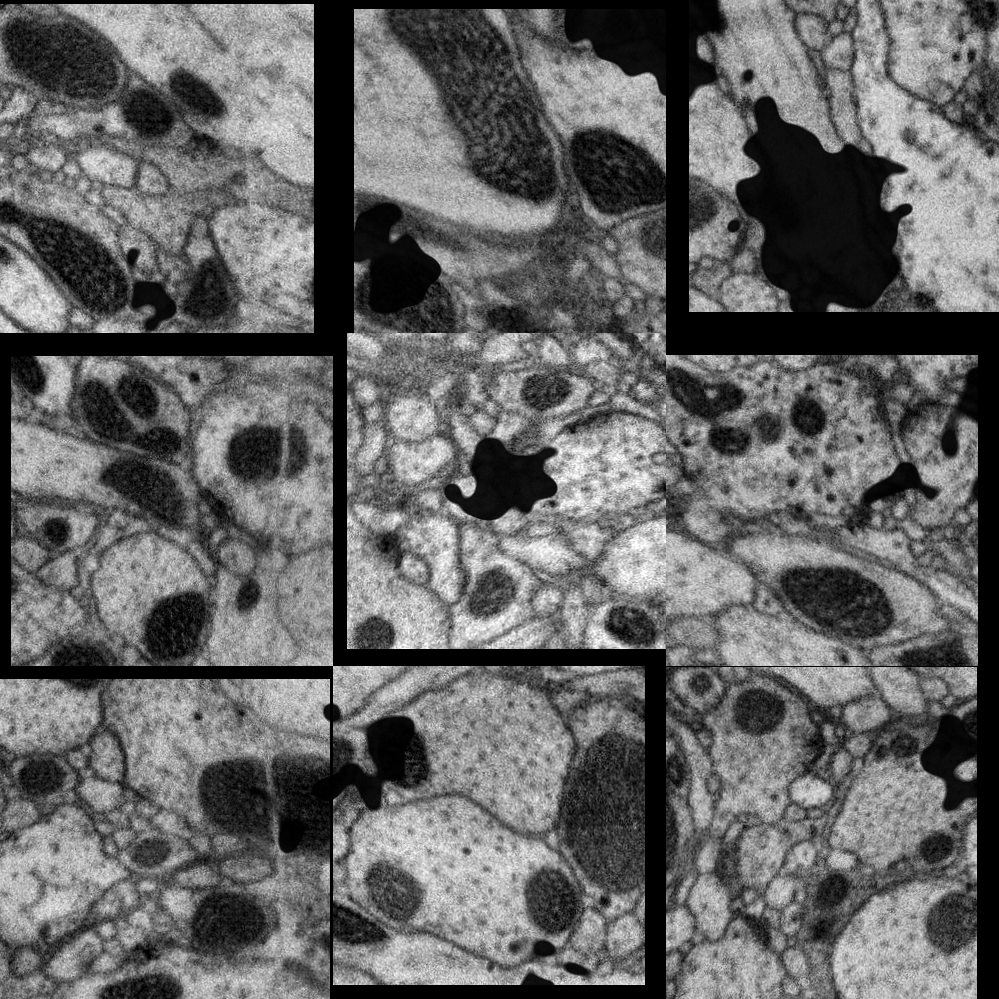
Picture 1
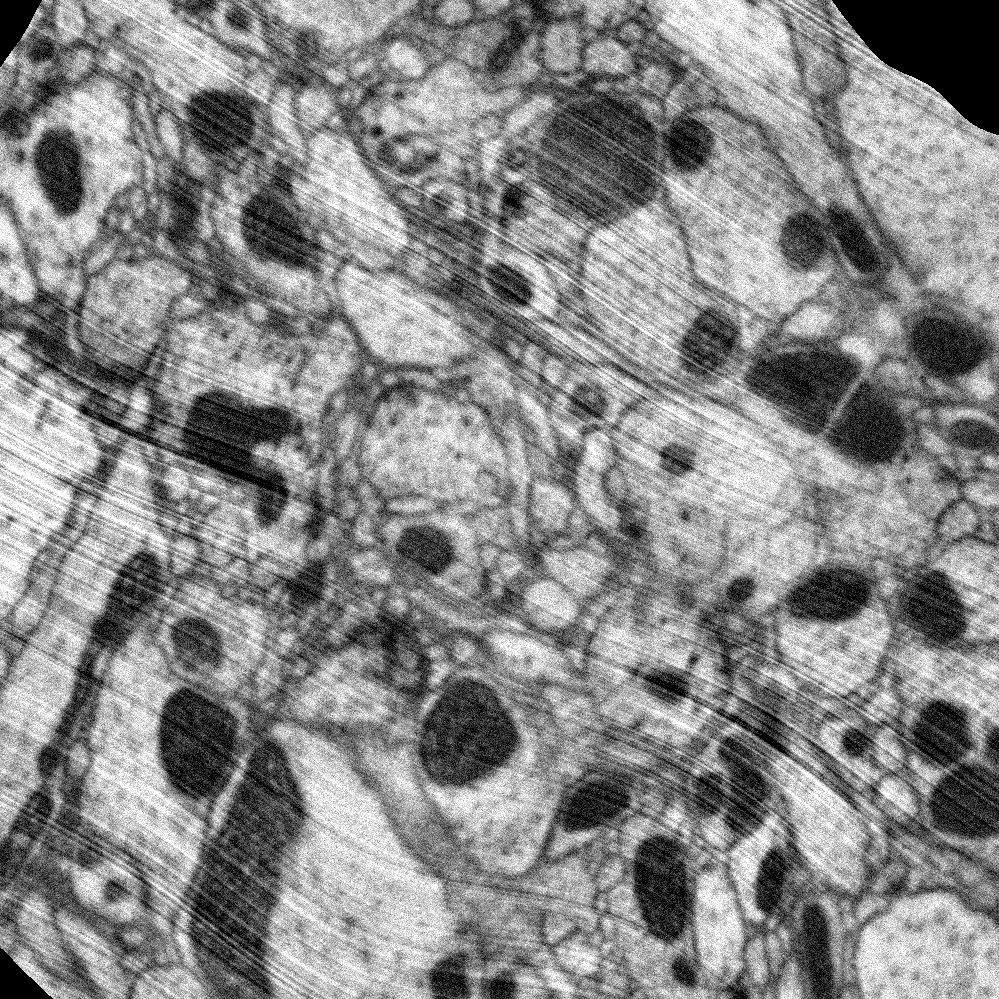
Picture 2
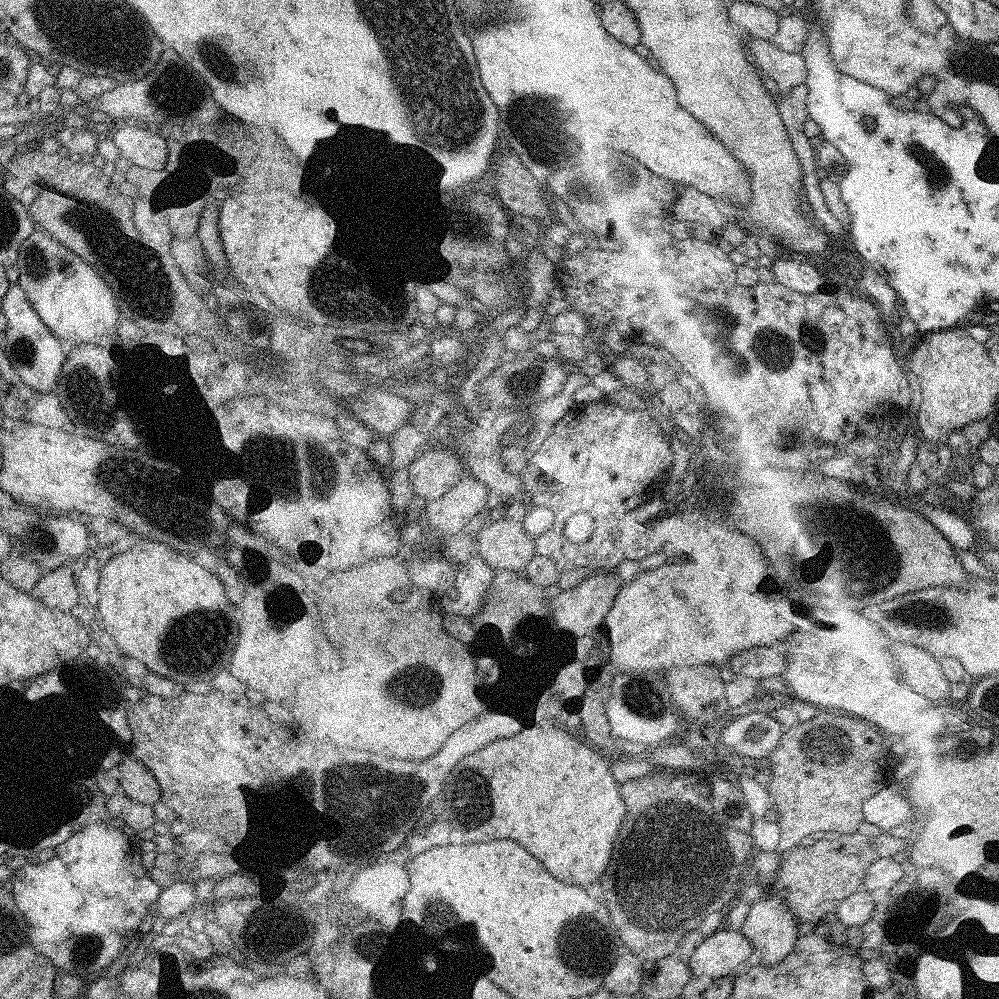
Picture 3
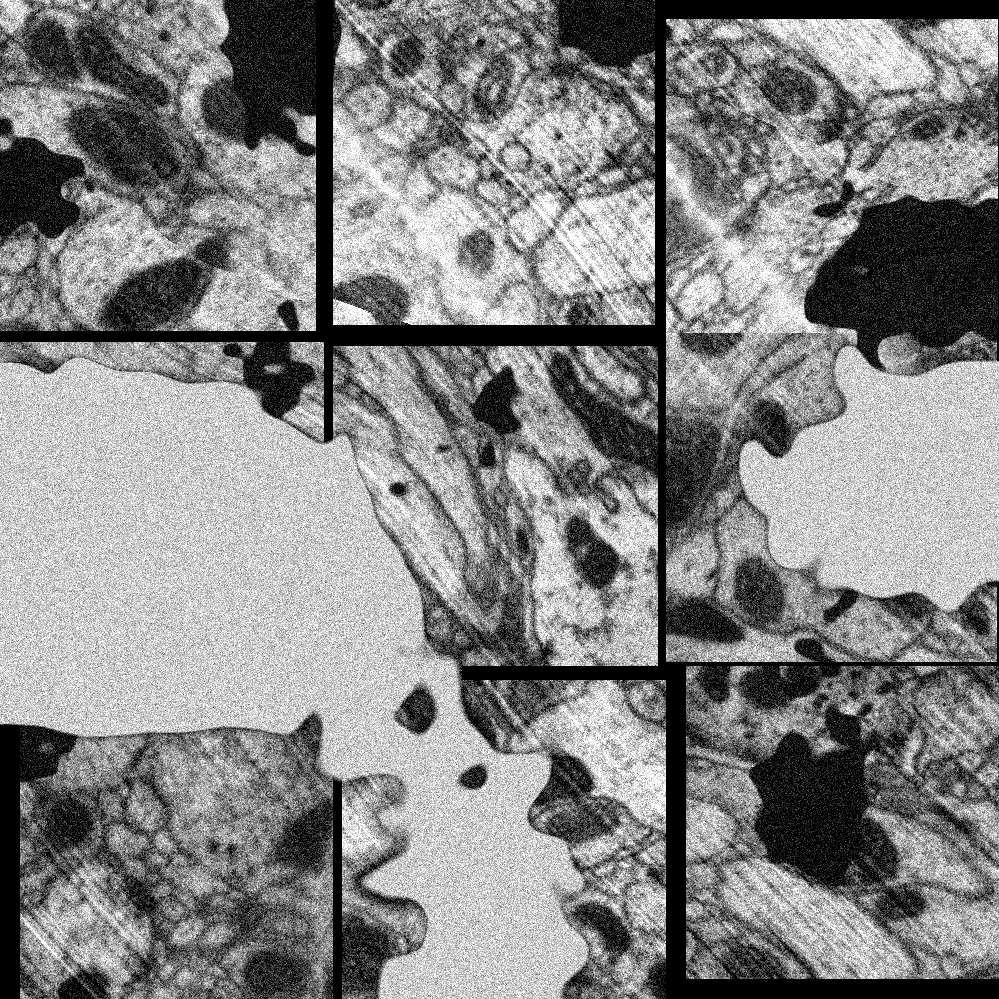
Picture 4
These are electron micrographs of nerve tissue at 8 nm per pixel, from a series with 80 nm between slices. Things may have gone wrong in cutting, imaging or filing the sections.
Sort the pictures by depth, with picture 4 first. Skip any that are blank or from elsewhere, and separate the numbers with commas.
4, 3, 1, 2

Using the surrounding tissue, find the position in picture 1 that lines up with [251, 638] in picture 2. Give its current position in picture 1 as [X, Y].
[645, 279]

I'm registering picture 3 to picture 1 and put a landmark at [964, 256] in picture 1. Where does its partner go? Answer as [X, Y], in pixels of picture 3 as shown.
[922, 234]

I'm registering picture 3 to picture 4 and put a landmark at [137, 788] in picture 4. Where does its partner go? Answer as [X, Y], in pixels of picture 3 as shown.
[128, 772]

